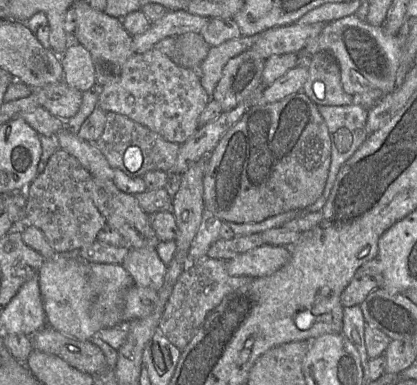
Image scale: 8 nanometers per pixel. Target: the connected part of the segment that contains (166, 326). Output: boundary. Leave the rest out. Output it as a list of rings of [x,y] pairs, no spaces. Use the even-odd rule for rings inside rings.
[[[206,257],[190,264],[172,289],[159,321],[158,332],[182,351],[197,333],[208,313],[217,307],[226,295],[252,279],[247,276],[230,276],[226,269],[226,261]]]

